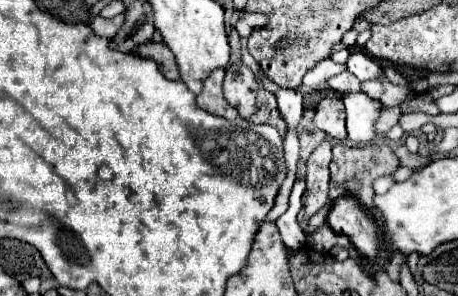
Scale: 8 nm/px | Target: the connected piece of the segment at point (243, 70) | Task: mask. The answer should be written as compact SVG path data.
M233 63L225 69L225 81L223 81L223 93L231 107L239 111L241 117L251 117L257 113L257 95L259 95L259 83L253 71L239 63Z

